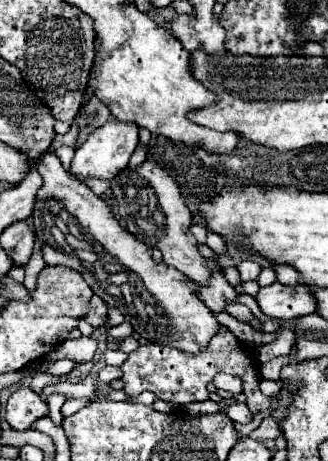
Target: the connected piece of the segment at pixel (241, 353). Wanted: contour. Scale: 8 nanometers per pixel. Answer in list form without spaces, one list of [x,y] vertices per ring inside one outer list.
[[[220,324],[218,334],[212,336],[210,344],[200,348],[198,354],[184,354],[182,350],[170,348],[170,346],[160,346],[160,344],[146,344],[138,346],[134,352],[128,354],[126,362],[120,366],[122,368],[122,382],[124,382],[124,392],[128,398],[136,398],[144,390],[150,390],[156,394],[156,398],[172,404],[172,406],[186,406],[192,402],[204,402],[210,398],[208,384],[218,372],[226,372],[232,376],[242,378],[244,386],[244,396],[246,396],[246,406],[250,408],[252,414],[266,412],[270,410],[270,398],[266,398],[260,392],[260,376],[258,376],[258,362],[254,354],[244,346],[234,332],[230,332],[226,326]]]

